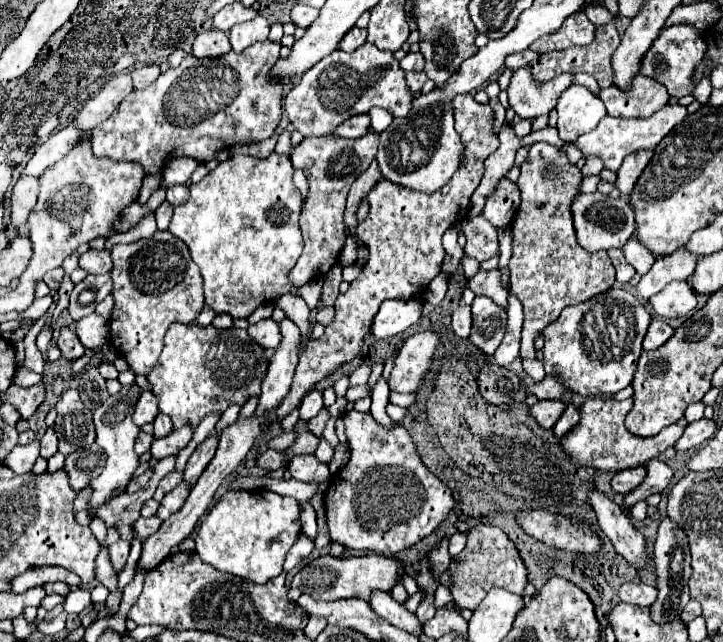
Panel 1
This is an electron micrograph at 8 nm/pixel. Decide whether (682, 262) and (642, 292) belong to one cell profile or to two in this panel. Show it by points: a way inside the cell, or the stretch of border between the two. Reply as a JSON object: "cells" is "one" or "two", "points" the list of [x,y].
{"cells":"one","points":[[662,281]]}

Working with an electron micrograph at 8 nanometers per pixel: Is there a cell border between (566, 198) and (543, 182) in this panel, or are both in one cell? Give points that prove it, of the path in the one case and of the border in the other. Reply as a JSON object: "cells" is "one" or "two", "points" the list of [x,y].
{"cells":"one","points":[[552,193]]}

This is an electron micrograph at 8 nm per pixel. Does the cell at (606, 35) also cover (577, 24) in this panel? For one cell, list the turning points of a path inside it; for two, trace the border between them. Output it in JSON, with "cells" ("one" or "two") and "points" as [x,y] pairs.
{"cells":"two","points":[[540,55],[554,51],[566,50],[572,47],[589,46],[589,44],[591,44],[591,42],[593,42],[593,40],[595,39],[596,27]]}

